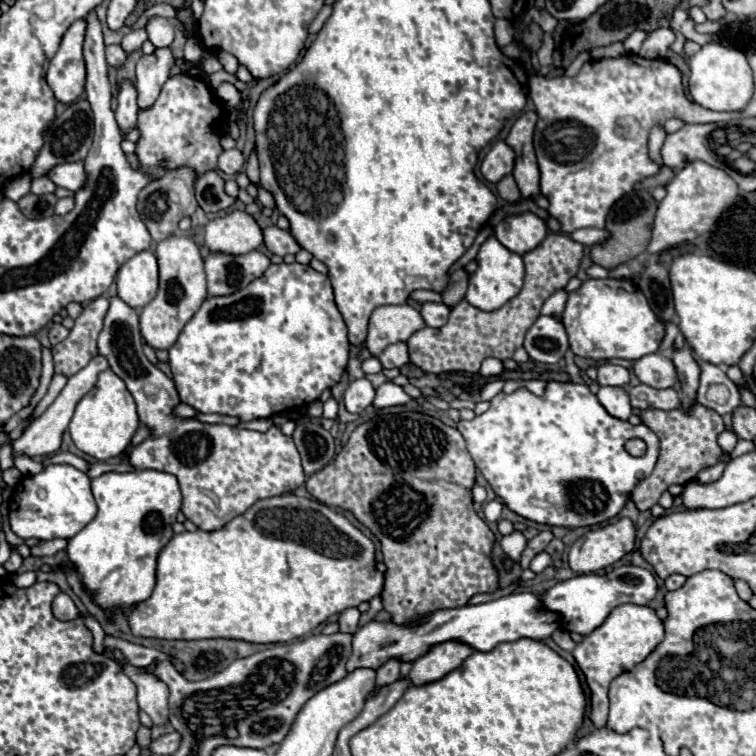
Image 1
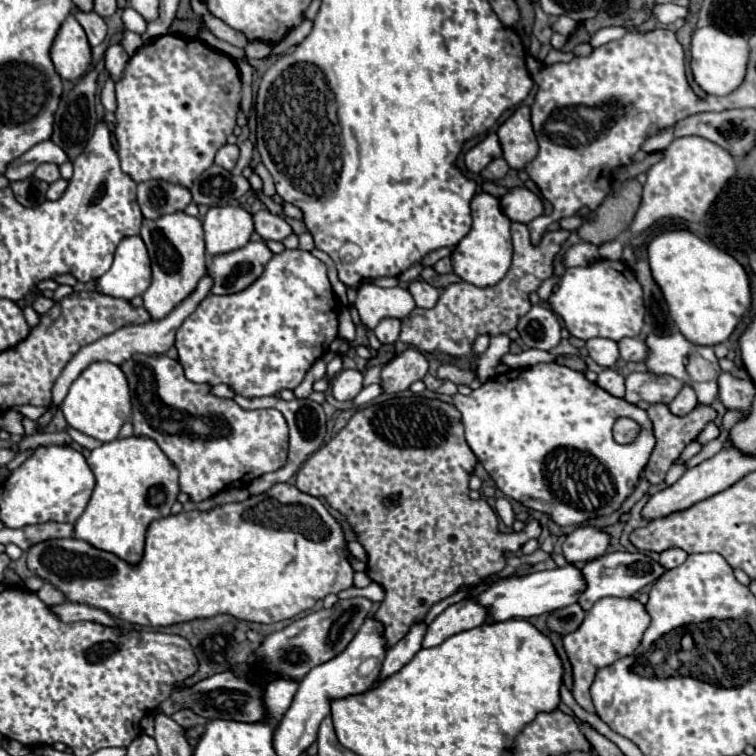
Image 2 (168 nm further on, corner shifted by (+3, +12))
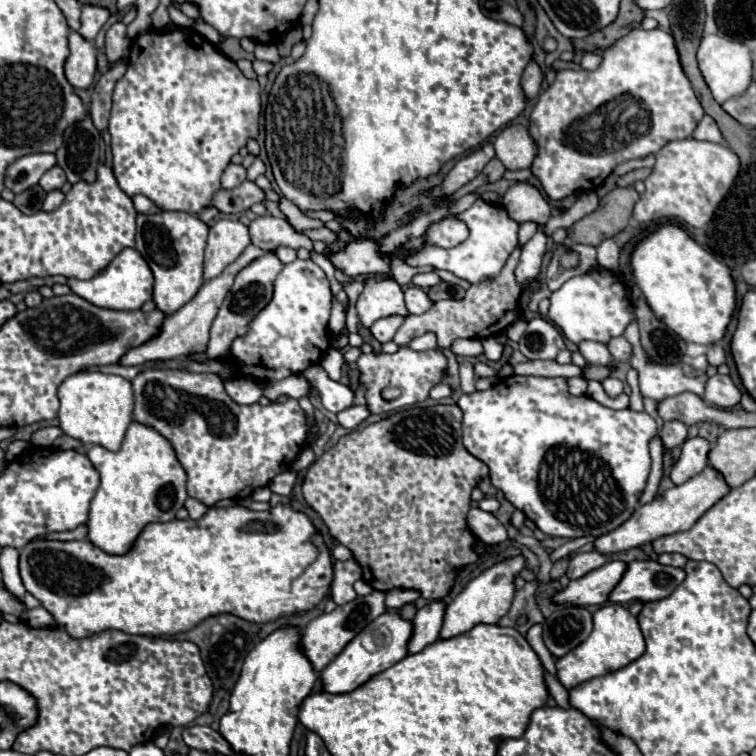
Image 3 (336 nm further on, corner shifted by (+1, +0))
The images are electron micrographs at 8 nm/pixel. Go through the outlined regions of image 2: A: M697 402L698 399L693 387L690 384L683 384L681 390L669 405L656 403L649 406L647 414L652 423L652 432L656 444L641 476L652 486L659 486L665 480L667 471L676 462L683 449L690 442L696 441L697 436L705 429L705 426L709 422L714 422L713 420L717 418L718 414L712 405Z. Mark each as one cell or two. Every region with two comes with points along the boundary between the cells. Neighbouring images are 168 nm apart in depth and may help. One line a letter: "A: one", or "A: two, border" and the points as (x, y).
A: two, border (698, 403), (682, 415), (673, 413), (668, 408), (669, 405)

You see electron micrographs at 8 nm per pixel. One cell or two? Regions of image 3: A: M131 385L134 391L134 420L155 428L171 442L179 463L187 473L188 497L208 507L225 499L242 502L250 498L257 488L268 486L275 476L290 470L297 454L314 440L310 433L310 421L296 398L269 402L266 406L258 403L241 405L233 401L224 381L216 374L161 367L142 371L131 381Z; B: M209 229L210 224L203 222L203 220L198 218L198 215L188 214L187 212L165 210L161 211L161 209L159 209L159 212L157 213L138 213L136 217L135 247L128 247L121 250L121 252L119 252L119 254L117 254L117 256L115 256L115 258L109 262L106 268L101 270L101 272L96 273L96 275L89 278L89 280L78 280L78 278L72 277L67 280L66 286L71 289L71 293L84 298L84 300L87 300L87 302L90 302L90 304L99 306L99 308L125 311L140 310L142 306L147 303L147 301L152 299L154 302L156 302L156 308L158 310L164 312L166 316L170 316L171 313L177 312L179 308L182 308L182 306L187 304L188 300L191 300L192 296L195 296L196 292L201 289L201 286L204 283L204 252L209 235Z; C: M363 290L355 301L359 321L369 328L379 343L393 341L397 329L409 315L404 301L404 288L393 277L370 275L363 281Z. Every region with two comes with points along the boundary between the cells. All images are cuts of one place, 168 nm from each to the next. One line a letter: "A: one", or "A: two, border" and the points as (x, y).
A: one
B: two, border (134, 248), (148, 265), (153, 275), (152, 298)
C: two, border (404, 317), (396, 313), (385, 315), (379, 317), (369, 328)

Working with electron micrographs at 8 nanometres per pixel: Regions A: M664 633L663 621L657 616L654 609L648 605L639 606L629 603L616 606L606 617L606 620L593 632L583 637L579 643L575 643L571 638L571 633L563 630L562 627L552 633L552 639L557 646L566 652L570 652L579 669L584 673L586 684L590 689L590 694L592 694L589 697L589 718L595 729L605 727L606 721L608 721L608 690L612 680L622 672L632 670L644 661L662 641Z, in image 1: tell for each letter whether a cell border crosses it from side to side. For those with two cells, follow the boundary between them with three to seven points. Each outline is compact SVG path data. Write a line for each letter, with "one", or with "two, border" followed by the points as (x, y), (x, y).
A: one

